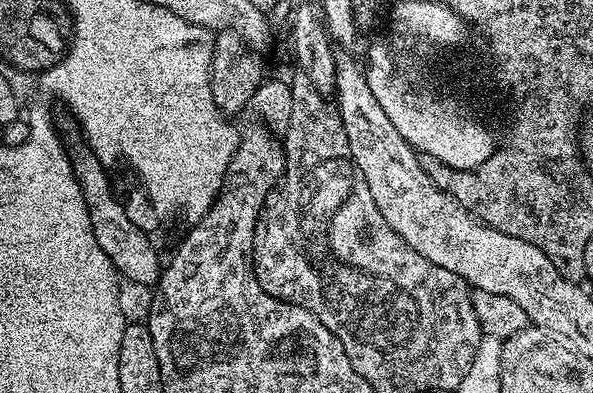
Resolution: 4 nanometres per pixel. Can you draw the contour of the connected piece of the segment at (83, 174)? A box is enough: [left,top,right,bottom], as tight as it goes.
[70,144,162,287]

